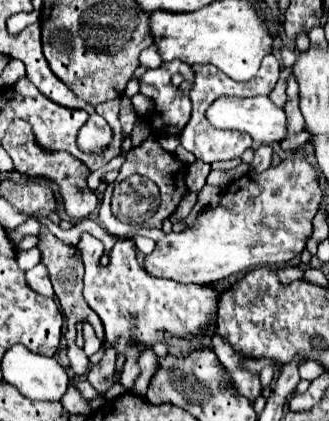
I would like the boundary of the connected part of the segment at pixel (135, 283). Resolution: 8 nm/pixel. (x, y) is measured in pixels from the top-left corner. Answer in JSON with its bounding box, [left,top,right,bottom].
[83,239,219,390]

